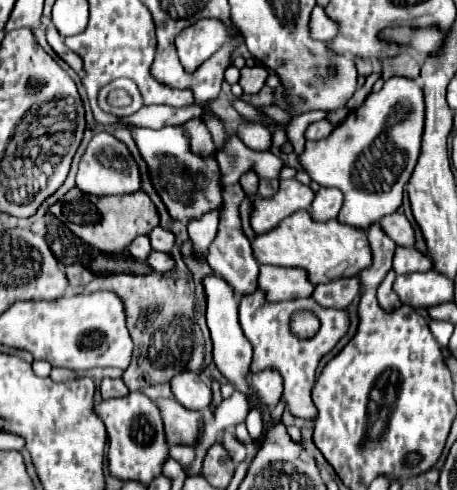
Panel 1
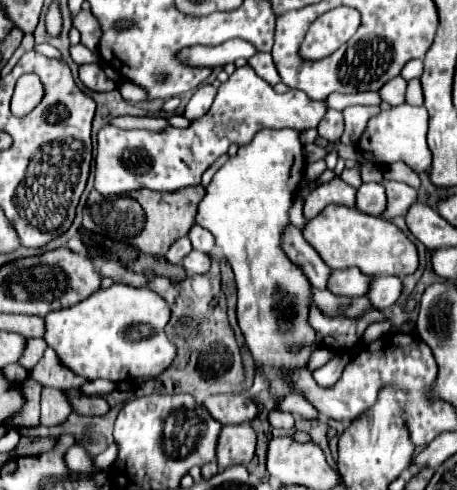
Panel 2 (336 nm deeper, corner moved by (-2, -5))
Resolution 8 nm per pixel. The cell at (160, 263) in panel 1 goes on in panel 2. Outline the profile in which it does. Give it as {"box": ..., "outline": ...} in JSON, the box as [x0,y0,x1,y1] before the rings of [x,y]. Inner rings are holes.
{"box":[183,251,211,275],"outline":[[[191,251],[185,261],[183,267],[189,275],[197,275],[197,273],[207,273],[211,267],[211,257],[207,253],[199,253],[199,251]]]}

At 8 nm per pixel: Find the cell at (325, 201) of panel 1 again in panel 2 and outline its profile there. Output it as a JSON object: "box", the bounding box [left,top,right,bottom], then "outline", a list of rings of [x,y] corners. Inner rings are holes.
{"box":[357,183,387,215],"outline":[[[363,183],[357,189],[357,209],[371,215],[381,215],[387,207],[385,187],[381,183]]]}

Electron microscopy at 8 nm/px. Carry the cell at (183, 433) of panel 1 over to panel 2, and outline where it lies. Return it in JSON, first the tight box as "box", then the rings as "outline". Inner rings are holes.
{"box":[217,423,257,471],"outline":[[[251,423],[225,425],[217,449],[219,471],[223,471],[229,465],[247,465],[255,455],[255,445],[257,435]]]}

